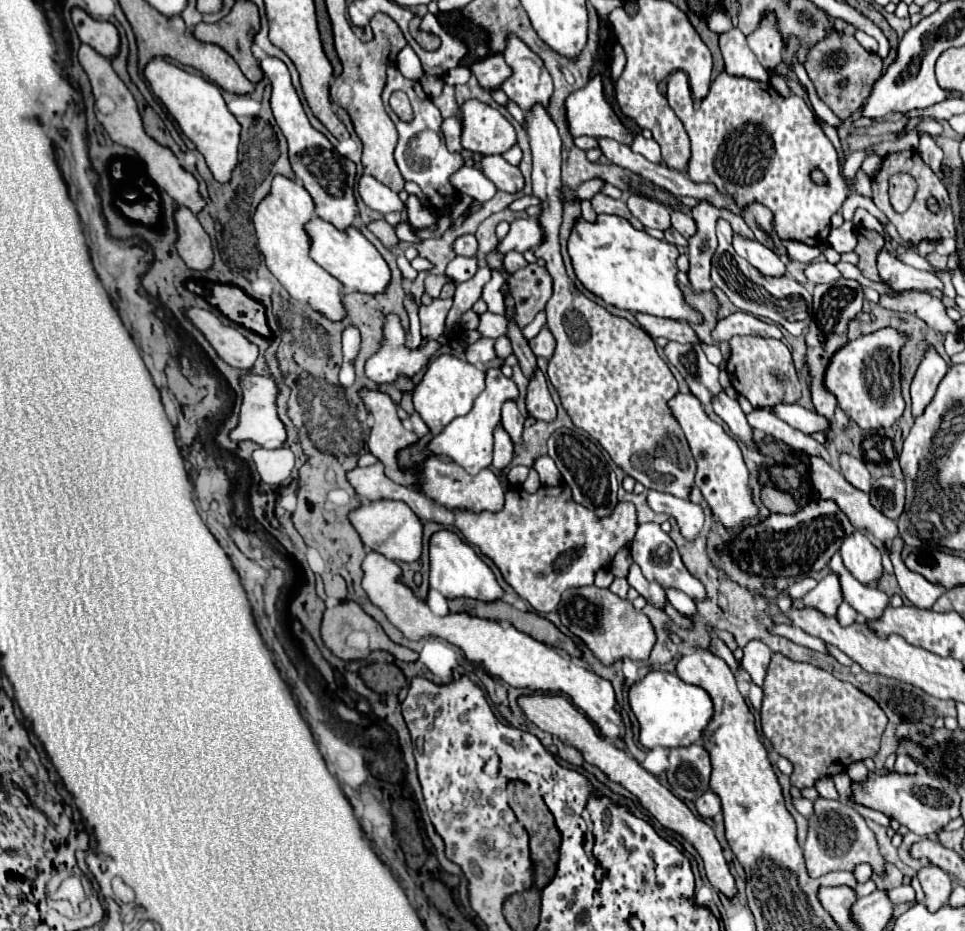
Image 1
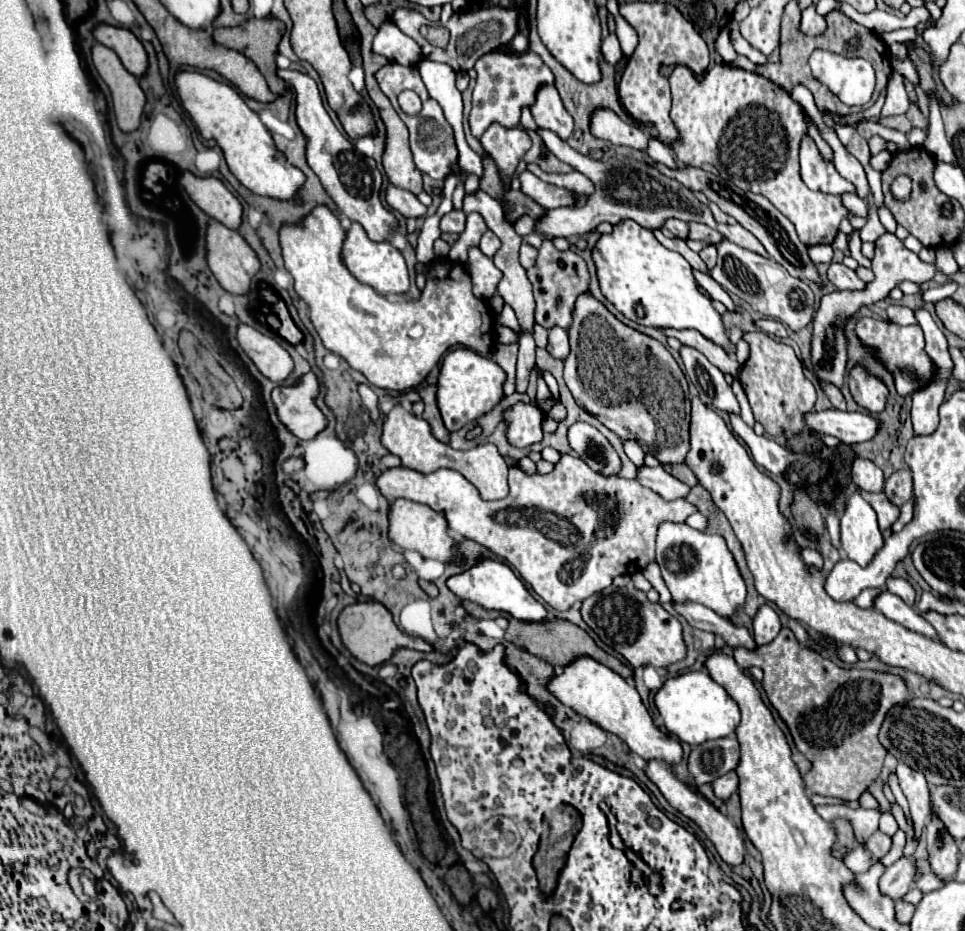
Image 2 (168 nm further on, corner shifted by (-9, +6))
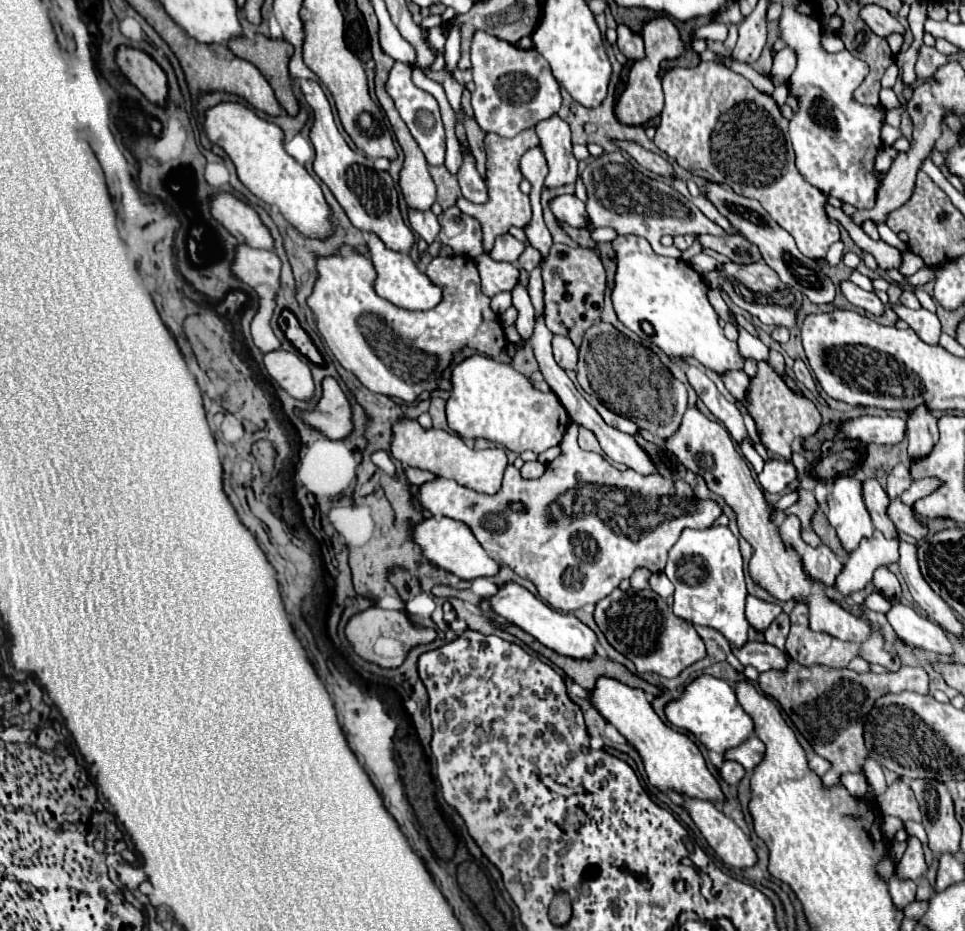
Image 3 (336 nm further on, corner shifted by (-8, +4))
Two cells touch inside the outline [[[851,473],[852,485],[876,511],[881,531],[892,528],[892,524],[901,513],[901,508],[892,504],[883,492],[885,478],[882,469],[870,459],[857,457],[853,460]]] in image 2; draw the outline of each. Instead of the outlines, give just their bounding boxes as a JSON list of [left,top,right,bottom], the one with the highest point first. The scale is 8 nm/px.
[[851,457,885,492],[856,488,901,531]]

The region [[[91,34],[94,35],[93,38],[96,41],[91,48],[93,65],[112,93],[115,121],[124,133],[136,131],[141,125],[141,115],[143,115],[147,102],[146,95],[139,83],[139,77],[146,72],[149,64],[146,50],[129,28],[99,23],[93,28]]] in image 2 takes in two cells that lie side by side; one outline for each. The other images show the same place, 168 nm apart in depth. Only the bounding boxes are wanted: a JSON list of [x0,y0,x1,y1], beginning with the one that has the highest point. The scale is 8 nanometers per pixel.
[[91,23,148,78],[91,42,147,133]]

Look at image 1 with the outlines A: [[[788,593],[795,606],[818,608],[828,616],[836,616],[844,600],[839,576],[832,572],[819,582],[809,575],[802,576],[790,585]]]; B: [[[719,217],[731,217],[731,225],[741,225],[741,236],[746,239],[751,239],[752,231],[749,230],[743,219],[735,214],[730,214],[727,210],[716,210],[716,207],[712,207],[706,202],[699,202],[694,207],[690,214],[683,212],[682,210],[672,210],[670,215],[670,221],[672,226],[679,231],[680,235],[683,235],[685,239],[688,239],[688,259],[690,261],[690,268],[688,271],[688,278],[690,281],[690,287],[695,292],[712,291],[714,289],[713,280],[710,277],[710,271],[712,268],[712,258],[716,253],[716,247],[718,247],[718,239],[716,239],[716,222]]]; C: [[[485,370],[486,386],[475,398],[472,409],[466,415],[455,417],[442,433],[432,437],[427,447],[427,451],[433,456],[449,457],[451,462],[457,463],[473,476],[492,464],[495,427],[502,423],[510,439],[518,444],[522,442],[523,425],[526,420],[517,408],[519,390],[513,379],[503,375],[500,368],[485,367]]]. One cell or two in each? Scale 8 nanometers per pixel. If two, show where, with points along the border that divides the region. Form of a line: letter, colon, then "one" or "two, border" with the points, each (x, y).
A: two, border (818, 582), (803, 596), (794, 600)
B: two, border (691, 213), (696, 230), (688, 239)
C: two, border (515, 400), (509, 398), (501, 406), (500, 420), (502, 422)

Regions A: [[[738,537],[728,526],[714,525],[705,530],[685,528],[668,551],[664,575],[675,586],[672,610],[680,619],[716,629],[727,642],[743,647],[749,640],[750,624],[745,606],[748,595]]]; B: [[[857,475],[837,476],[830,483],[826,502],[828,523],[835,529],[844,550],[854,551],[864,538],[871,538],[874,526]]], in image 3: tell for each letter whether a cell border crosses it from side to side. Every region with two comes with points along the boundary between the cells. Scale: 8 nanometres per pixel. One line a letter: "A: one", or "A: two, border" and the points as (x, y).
A: one
B: one

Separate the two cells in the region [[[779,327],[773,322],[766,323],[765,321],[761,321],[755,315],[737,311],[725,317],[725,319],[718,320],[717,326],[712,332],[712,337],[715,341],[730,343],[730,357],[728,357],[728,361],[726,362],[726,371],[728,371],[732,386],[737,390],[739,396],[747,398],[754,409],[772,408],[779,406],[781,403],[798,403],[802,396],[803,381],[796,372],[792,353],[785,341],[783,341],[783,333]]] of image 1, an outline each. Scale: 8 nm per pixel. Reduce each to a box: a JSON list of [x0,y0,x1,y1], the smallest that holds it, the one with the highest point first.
[[712,311,783,342],[726,336,803,409]]

